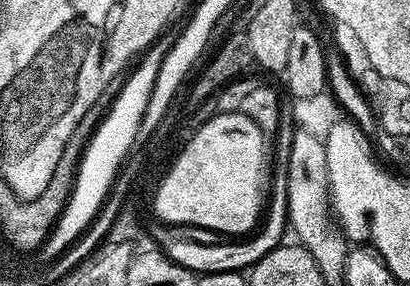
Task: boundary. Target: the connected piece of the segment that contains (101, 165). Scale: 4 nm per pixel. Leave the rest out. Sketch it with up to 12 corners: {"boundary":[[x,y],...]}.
{"boundary":[[160,34],[85,145],[38,254],[51,262],[100,213],[177,35]]}

